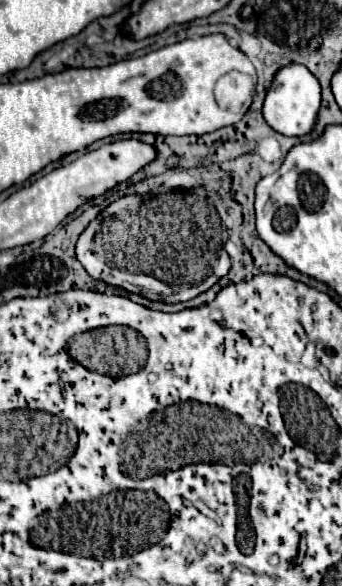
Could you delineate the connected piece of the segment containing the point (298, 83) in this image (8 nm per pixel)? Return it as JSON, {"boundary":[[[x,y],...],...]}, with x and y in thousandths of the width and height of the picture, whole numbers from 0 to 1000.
{"boundary":[[[851,108],[816,118],[816,125],[804,128],[804,138],[781,155],[781,169],[769,179],[769,200],[810,227],[839,234],[886,234],[915,224],[933,183],[939,183],[939,145],[927,131],[898,114]]]}

